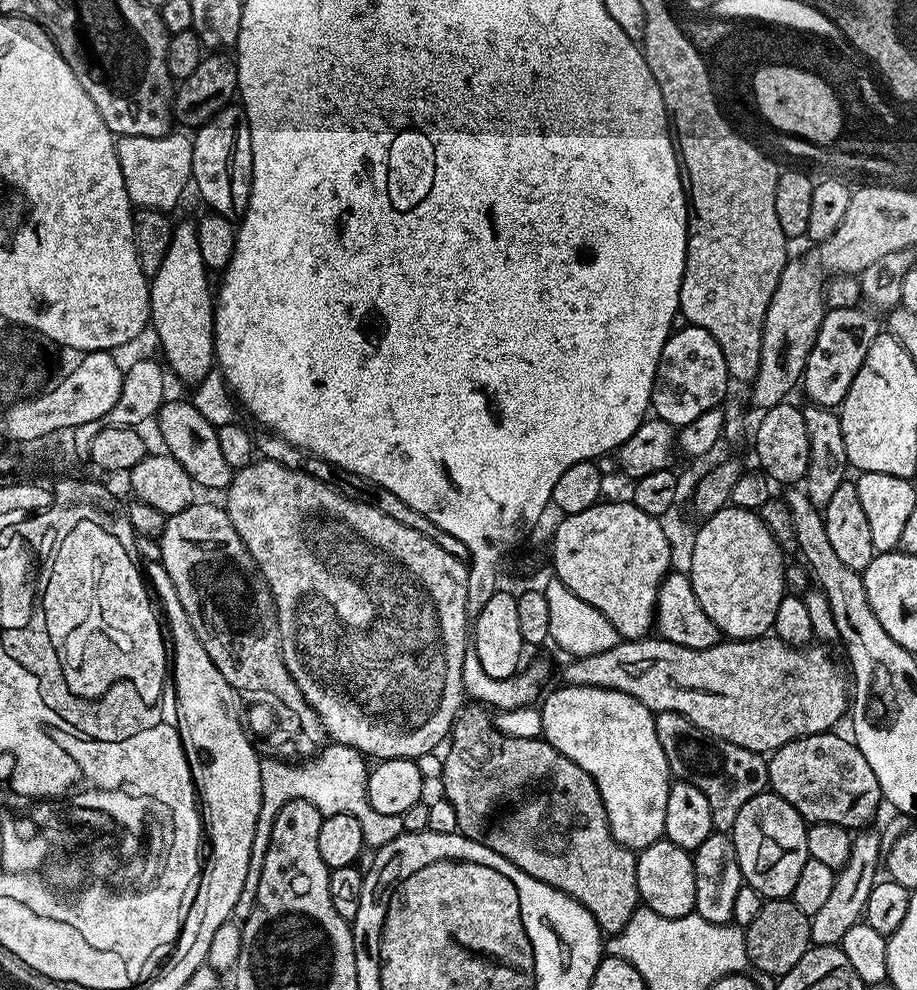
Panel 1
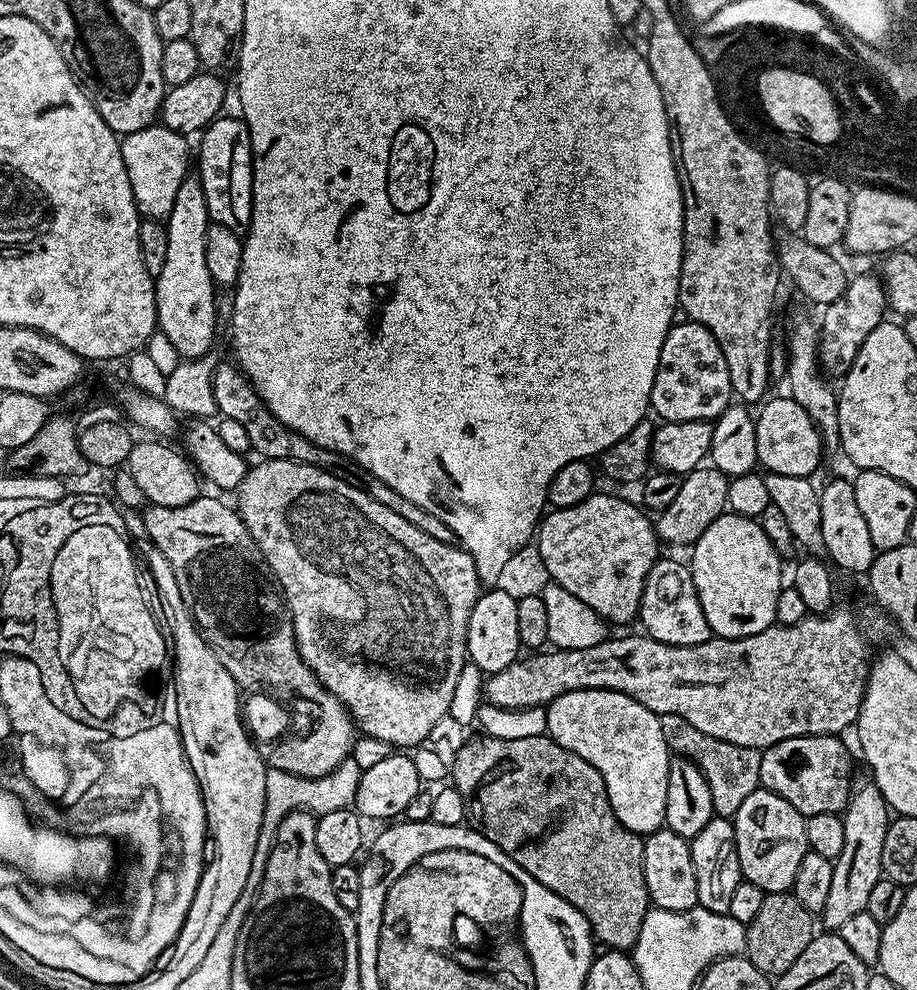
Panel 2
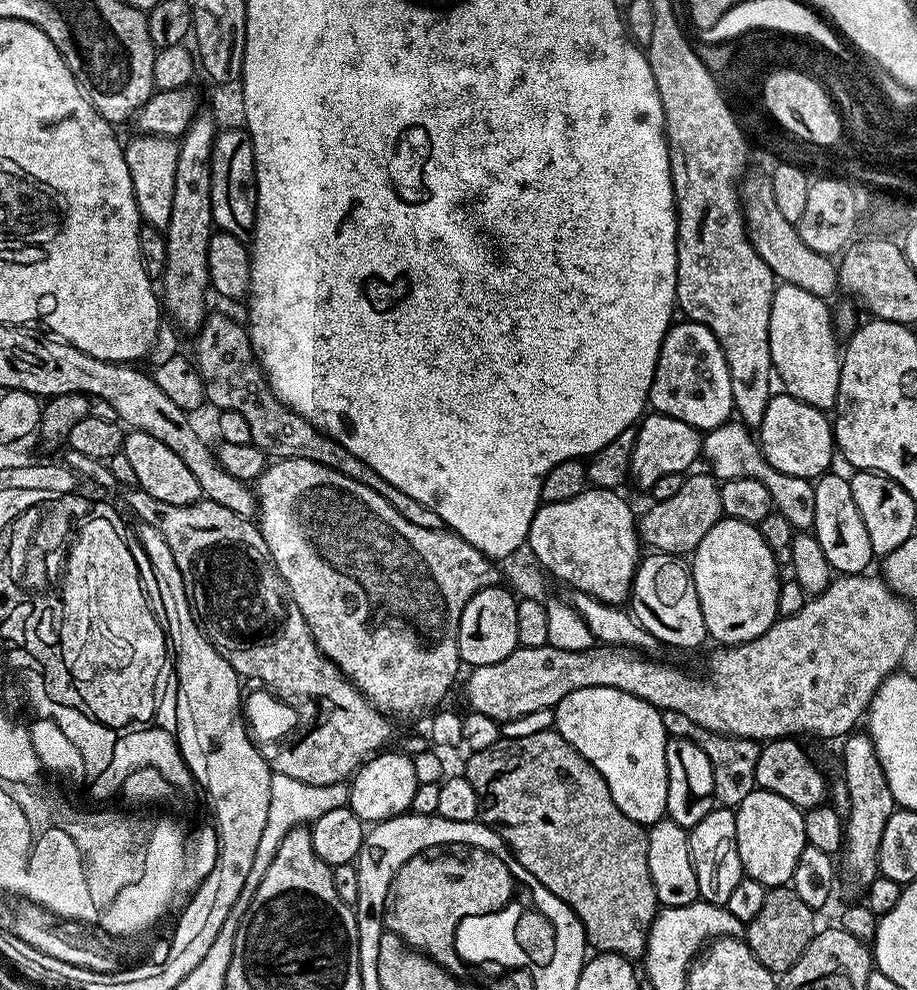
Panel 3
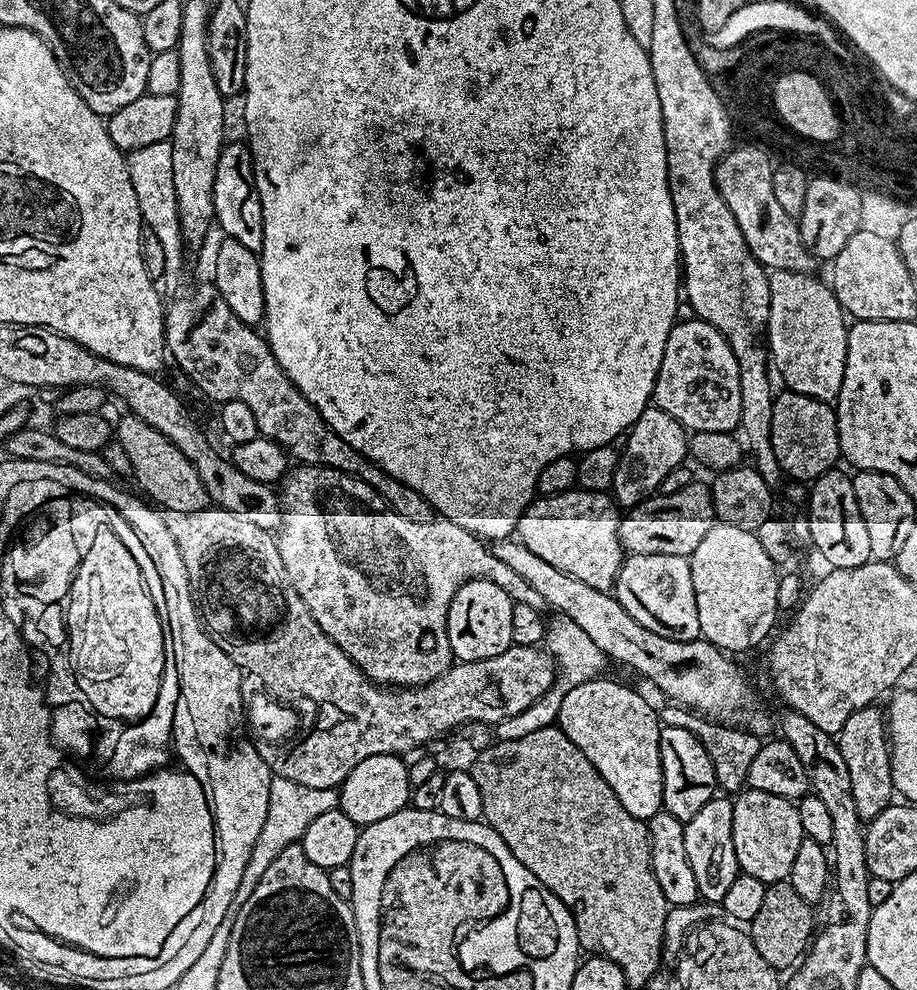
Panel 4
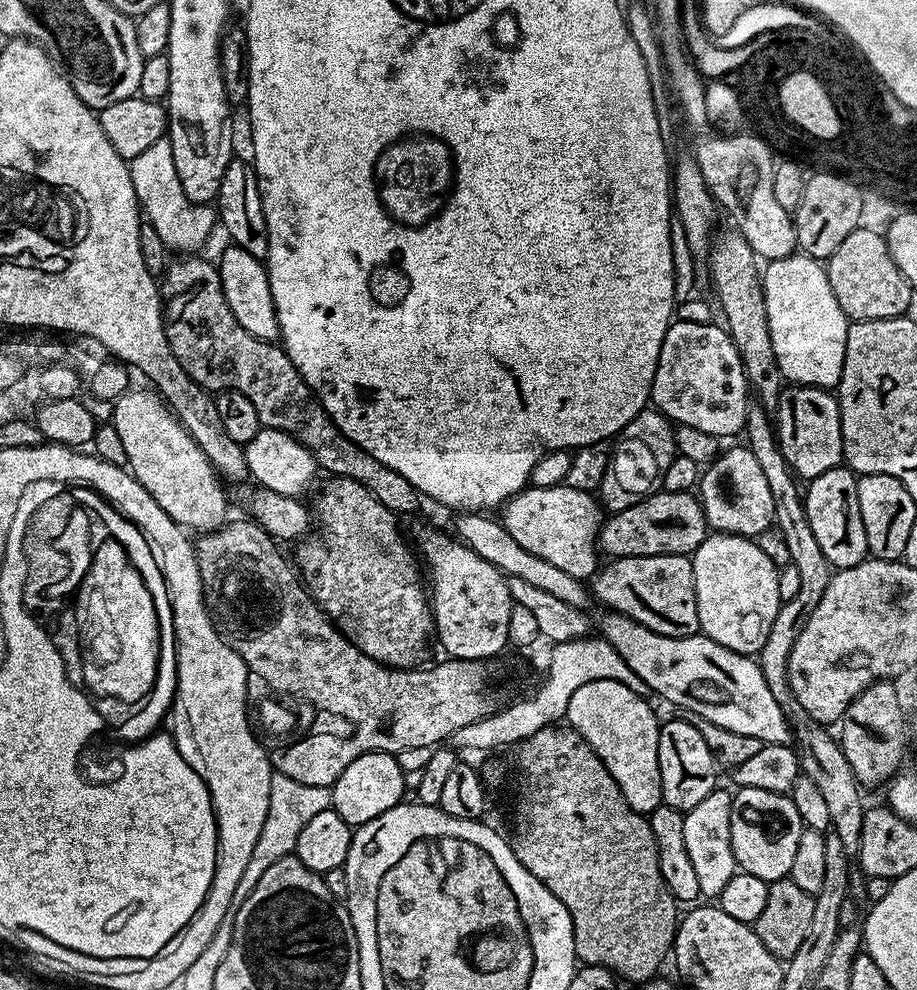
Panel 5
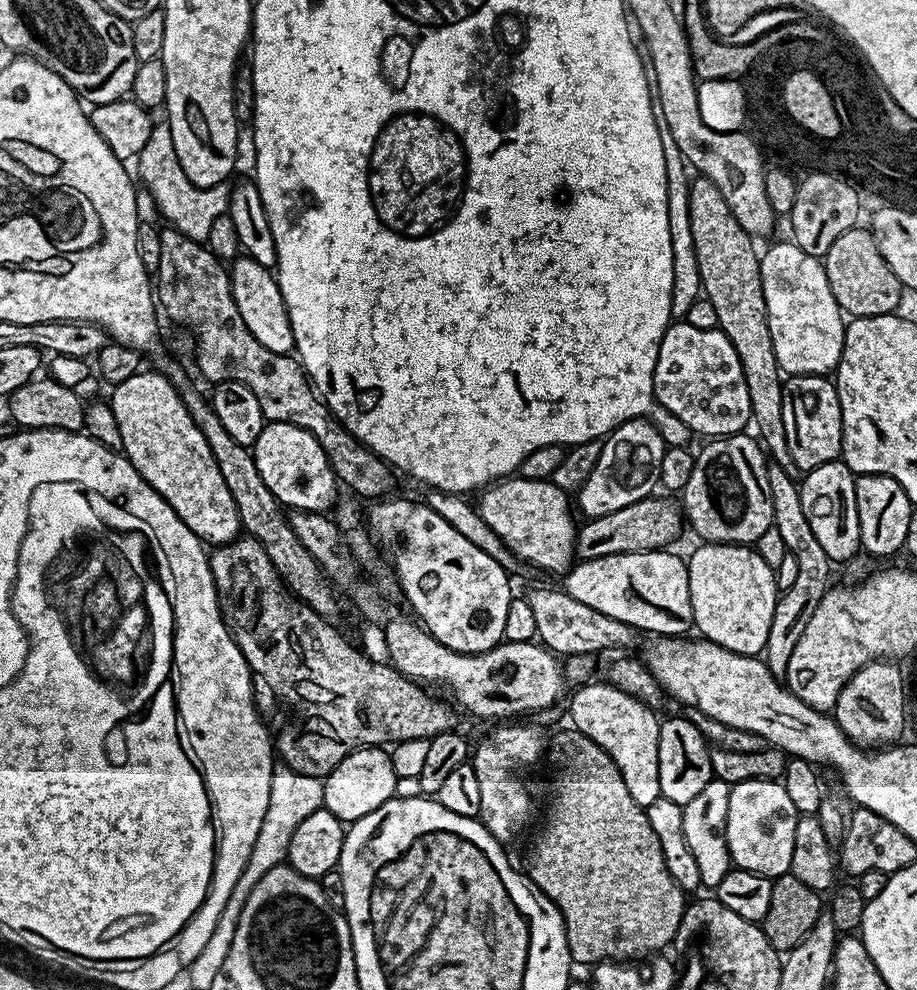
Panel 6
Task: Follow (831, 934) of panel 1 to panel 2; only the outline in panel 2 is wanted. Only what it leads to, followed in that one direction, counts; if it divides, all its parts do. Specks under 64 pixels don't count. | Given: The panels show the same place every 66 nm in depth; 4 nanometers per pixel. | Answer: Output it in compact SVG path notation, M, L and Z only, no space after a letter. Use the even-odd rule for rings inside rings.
M867 782L855 789L848 798L848 806L842 813L846 838L842 845L842 854L831 865L832 877L828 893L824 899L825 929L839 930L854 914L865 911L870 890L885 875L883 870L883 843L886 840L890 823L890 809L879 788L873 782Z

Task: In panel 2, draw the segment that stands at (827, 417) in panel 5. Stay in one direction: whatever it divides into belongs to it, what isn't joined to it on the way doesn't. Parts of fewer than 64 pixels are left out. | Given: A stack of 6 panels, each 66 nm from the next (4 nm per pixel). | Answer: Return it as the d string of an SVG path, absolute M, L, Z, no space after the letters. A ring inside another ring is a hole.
M774 396L765 399L759 405L760 413L757 411L754 416L759 467L765 473L811 477L812 471L820 464L820 452L822 453L822 441L816 423L791 396Z

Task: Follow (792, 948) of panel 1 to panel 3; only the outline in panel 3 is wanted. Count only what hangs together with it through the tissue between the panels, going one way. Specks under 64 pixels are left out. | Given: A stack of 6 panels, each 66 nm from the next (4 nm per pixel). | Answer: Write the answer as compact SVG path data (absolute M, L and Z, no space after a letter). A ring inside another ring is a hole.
M790 886L770 888L766 894L766 899L762 901L762 906L758 909L758 915L746 925L746 943L766 966L774 974L783 974L790 970L802 958L806 946L816 937L818 925L816 925L817 913Z

